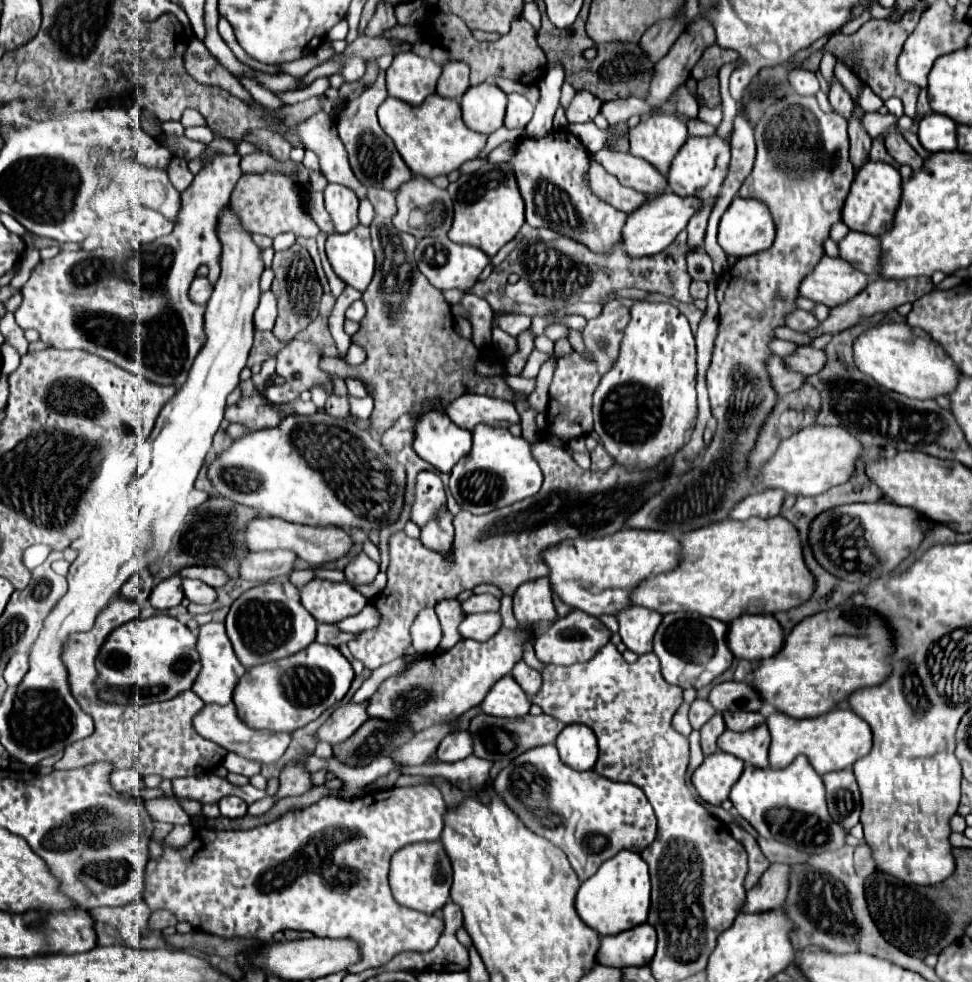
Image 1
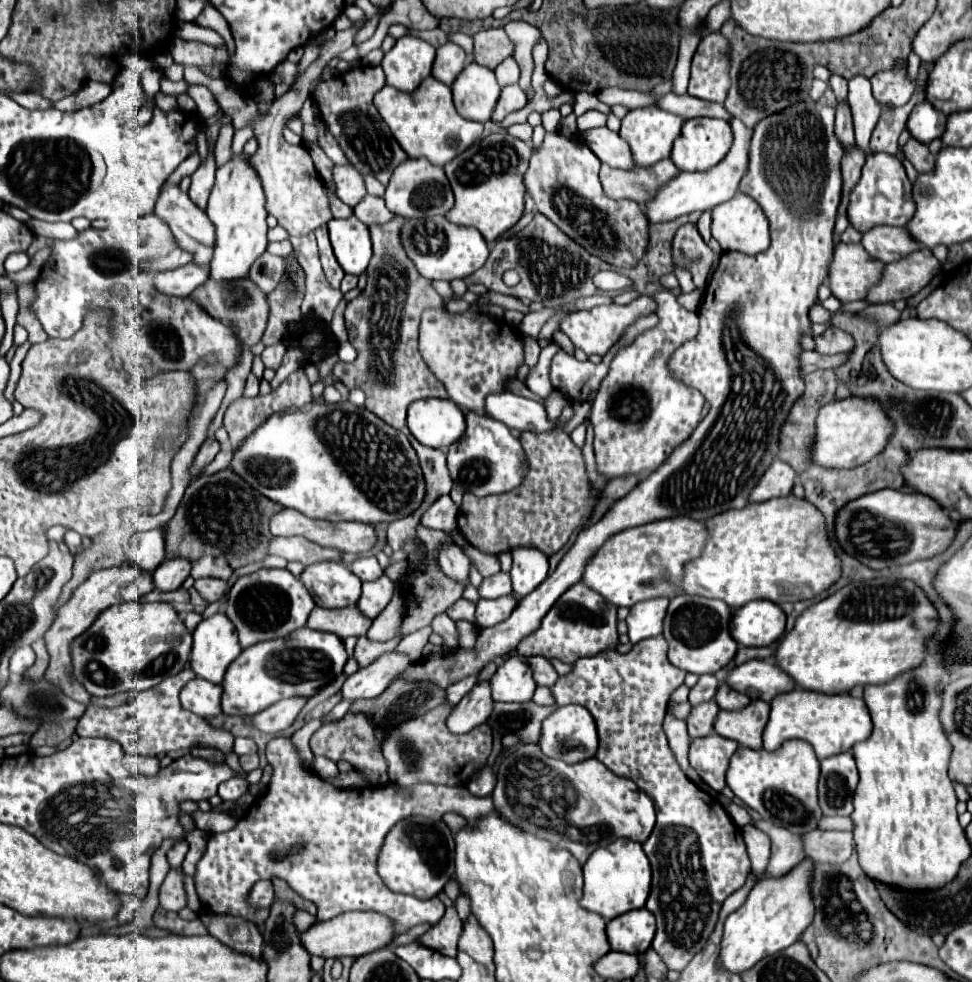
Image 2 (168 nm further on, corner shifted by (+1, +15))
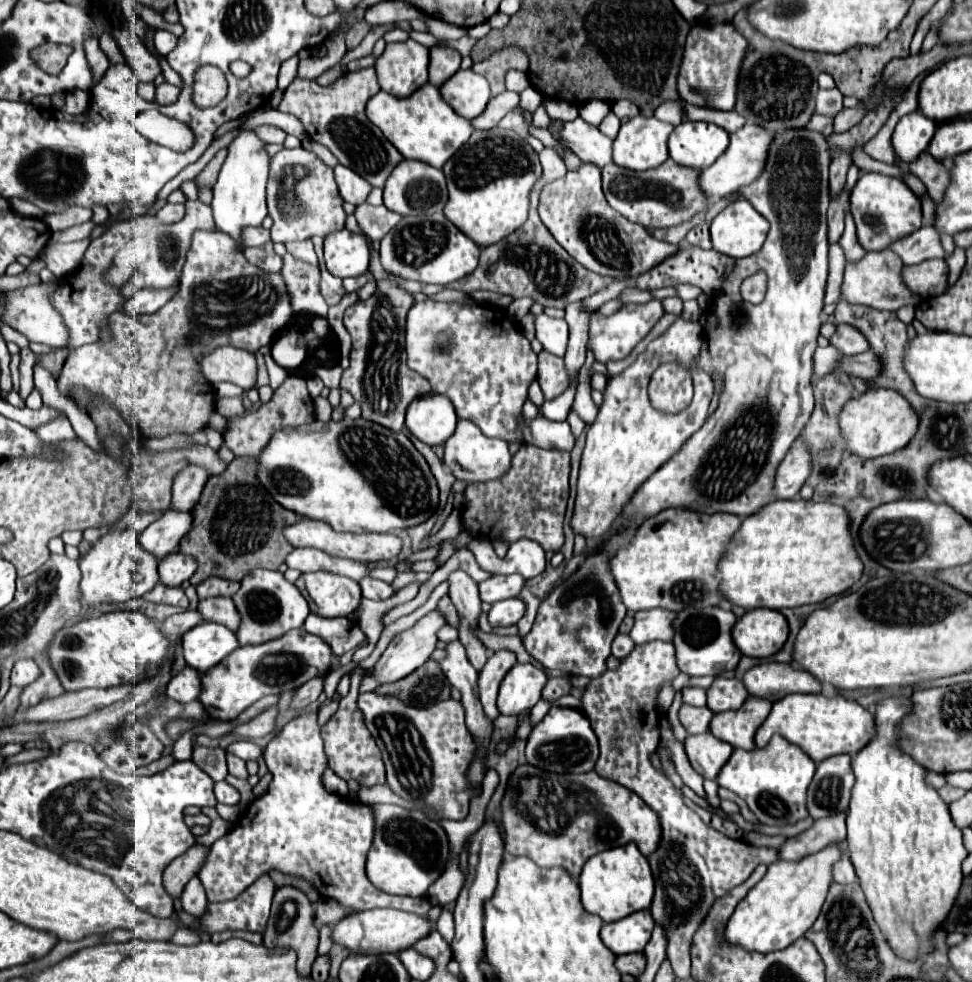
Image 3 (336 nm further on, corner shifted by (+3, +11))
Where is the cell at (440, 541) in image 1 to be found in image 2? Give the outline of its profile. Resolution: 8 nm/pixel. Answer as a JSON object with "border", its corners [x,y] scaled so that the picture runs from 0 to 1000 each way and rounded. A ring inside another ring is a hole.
{"border":[[[455,551],[451,557],[451,573],[453,573],[453,579],[467,592],[473,592],[477,596],[484,594],[481,592],[484,569],[471,555],[467,555],[463,551]]]}

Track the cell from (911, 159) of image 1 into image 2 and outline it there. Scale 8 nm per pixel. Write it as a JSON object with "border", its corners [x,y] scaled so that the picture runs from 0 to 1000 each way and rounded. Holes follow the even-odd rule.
{"border":[[[934,142],[934,146],[928,150],[930,160],[940,168],[944,176],[955,176],[961,172],[961,158],[955,154],[955,150],[942,142]]]}

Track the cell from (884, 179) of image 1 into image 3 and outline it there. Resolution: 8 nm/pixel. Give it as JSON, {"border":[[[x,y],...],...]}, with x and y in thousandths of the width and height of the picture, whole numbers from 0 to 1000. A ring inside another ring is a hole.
{"border":[[[885,176],[883,186],[877,192],[874,213],[881,227],[883,247],[891,256],[909,256],[918,245],[924,245],[949,231],[947,203],[930,184],[922,180],[912,180],[905,176]]]}

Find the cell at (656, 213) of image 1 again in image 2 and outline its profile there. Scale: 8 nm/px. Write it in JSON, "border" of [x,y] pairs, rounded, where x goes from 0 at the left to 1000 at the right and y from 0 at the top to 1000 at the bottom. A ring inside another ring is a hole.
{"border":[[[753,119],[751,127],[755,133],[755,148],[749,154],[749,158],[735,172],[728,172],[724,176],[700,176],[700,178],[695,178],[693,182],[689,182],[685,188],[681,188],[677,192],[677,197],[671,205],[667,205],[663,209],[663,219],[665,219],[669,229],[685,227],[685,225],[691,225],[700,219],[708,219],[714,215],[730,215],[737,209],[751,205],[757,199],[759,186],[761,186],[761,182],[770,170],[770,144],[772,144],[774,133],[770,133],[763,127],[763,123],[757,119]]]}

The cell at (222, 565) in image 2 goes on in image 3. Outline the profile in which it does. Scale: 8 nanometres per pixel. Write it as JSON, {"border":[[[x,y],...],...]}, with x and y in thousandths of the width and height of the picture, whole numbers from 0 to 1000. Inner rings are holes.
{"border":[[[214,588],[212,592],[208,592],[202,598],[206,610],[214,610],[214,608],[239,608],[245,600],[247,600],[247,594],[233,592],[233,590],[226,590],[226,588]]]}

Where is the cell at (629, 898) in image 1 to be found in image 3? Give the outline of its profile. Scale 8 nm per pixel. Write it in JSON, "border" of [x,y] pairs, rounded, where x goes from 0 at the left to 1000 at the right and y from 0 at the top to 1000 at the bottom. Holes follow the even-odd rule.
{"border":[[[652,858],[623,865],[607,873],[595,893],[595,901],[599,907],[599,922],[607,930],[615,932],[621,940],[630,940],[652,928],[667,926],[673,913],[673,895],[667,875],[656,867]]]}

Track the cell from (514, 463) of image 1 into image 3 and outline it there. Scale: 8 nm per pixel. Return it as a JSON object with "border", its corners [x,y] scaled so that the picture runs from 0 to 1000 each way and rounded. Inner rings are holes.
{"border":[[[473,427],[469,433],[469,439],[459,447],[457,451],[457,471],[465,480],[469,488],[475,488],[479,492],[488,490],[504,490],[512,488],[525,478],[527,463],[523,459],[523,451],[516,447],[504,447],[500,445],[486,429]]]}

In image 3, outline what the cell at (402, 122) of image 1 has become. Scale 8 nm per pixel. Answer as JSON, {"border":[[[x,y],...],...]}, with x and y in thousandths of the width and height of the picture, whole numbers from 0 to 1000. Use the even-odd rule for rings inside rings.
{"border":[[[438,85],[434,91],[424,95],[422,99],[409,101],[397,93],[387,95],[379,101],[377,119],[395,135],[395,140],[418,160],[418,162],[432,162],[440,168],[455,170],[484,140],[488,133],[484,123],[471,119],[463,107],[455,101],[451,89]]]}

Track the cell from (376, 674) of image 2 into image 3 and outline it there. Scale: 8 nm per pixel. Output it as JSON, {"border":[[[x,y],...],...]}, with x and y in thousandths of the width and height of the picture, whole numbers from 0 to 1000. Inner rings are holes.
{"border":[[[447,620],[447,622],[442,622],[440,626],[436,626],[432,632],[428,632],[426,638],[422,638],[422,641],[409,645],[409,647],[405,649],[405,653],[399,657],[399,661],[395,663],[395,667],[391,669],[391,673],[387,675],[387,679],[385,679],[385,687],[389,689],[389,693],[391,693],[391,696],[409,693],[409,691],[422,687],[422,685],[424,685],[426,681],[430,681],[432,677],[436,677],[436,675],[442,671],[442,667],[447,665],[447,661],[449,661],[451,643],[453,643],[459,634],[461,634],[461,632],[459,632],[457,624],[451,622],[451,620]]]}

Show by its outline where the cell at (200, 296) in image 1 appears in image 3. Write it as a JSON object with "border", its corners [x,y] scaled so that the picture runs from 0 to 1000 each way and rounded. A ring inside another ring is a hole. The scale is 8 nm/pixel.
{"border":[[[183,290],[179,294],[142,294],[138,298],[136,304],[130,307],[130,311],[126,313],[126,319],[134,321],[134,323],[142,323],[146,319],[158,319],[160,315],[165,315],[179,298],[183,296]]]}

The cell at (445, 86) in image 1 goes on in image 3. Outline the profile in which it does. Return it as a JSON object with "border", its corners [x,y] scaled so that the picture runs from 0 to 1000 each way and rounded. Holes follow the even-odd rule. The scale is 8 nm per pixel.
{"border":[[[461,46],[442,48],[442,85],[453,89],[455,82],[465,78],[473,70],[473,54]]]}

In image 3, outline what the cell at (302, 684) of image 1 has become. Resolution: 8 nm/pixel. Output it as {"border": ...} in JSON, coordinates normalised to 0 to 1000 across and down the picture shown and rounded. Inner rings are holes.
{"border":[[[300,641],[298,645],[270,655],[245,659],[228,677],[220,677],[216,685],[208,687],[208,706],[204,714],[210,718],[212,726],[224,734],[239,734],[251,722],[274,708],[292,706],[307,702],[325,687],[333,687],[342,677],[340,659],[329,653],[329,649],[315,645],[313,641]]]}

